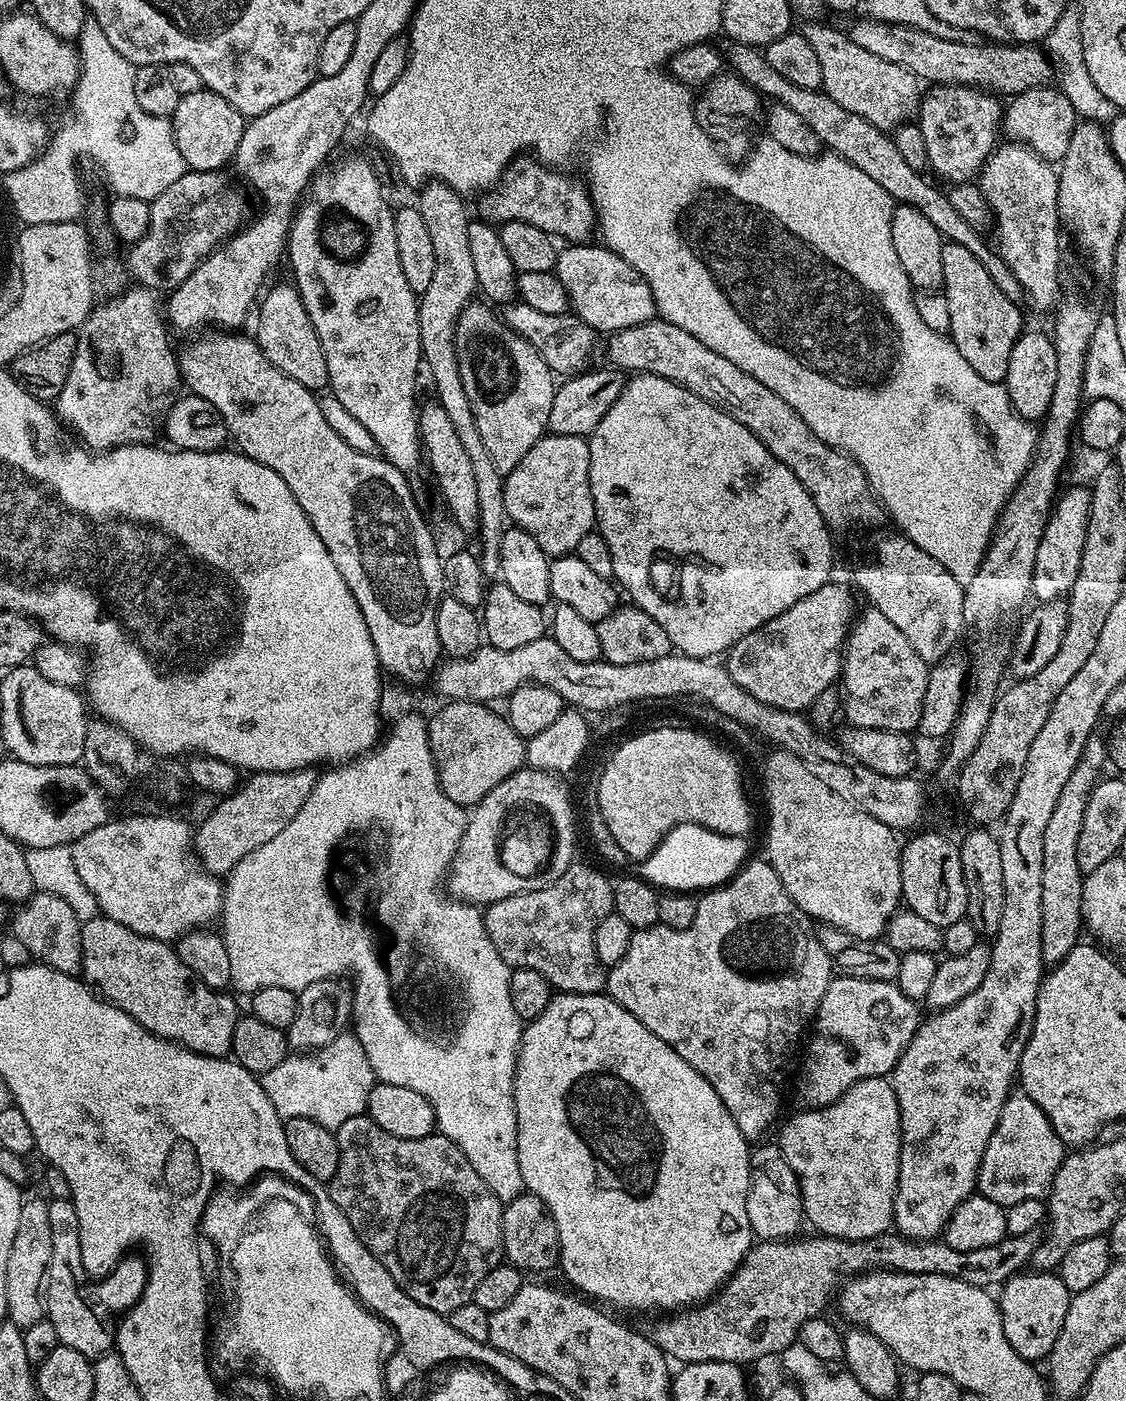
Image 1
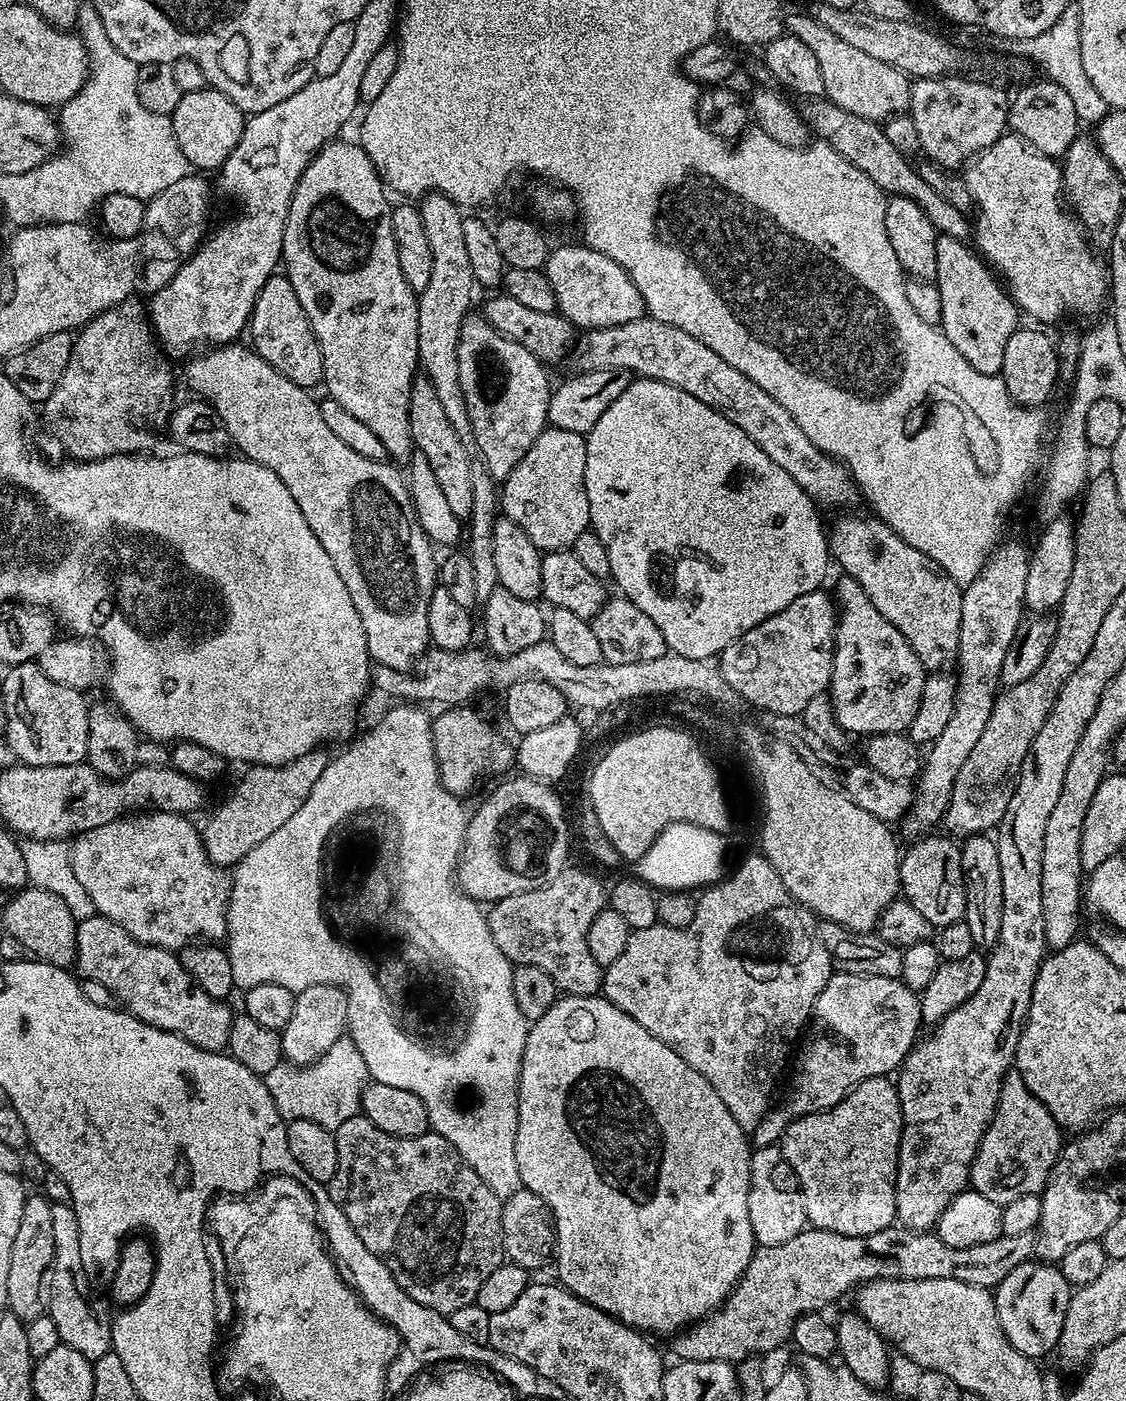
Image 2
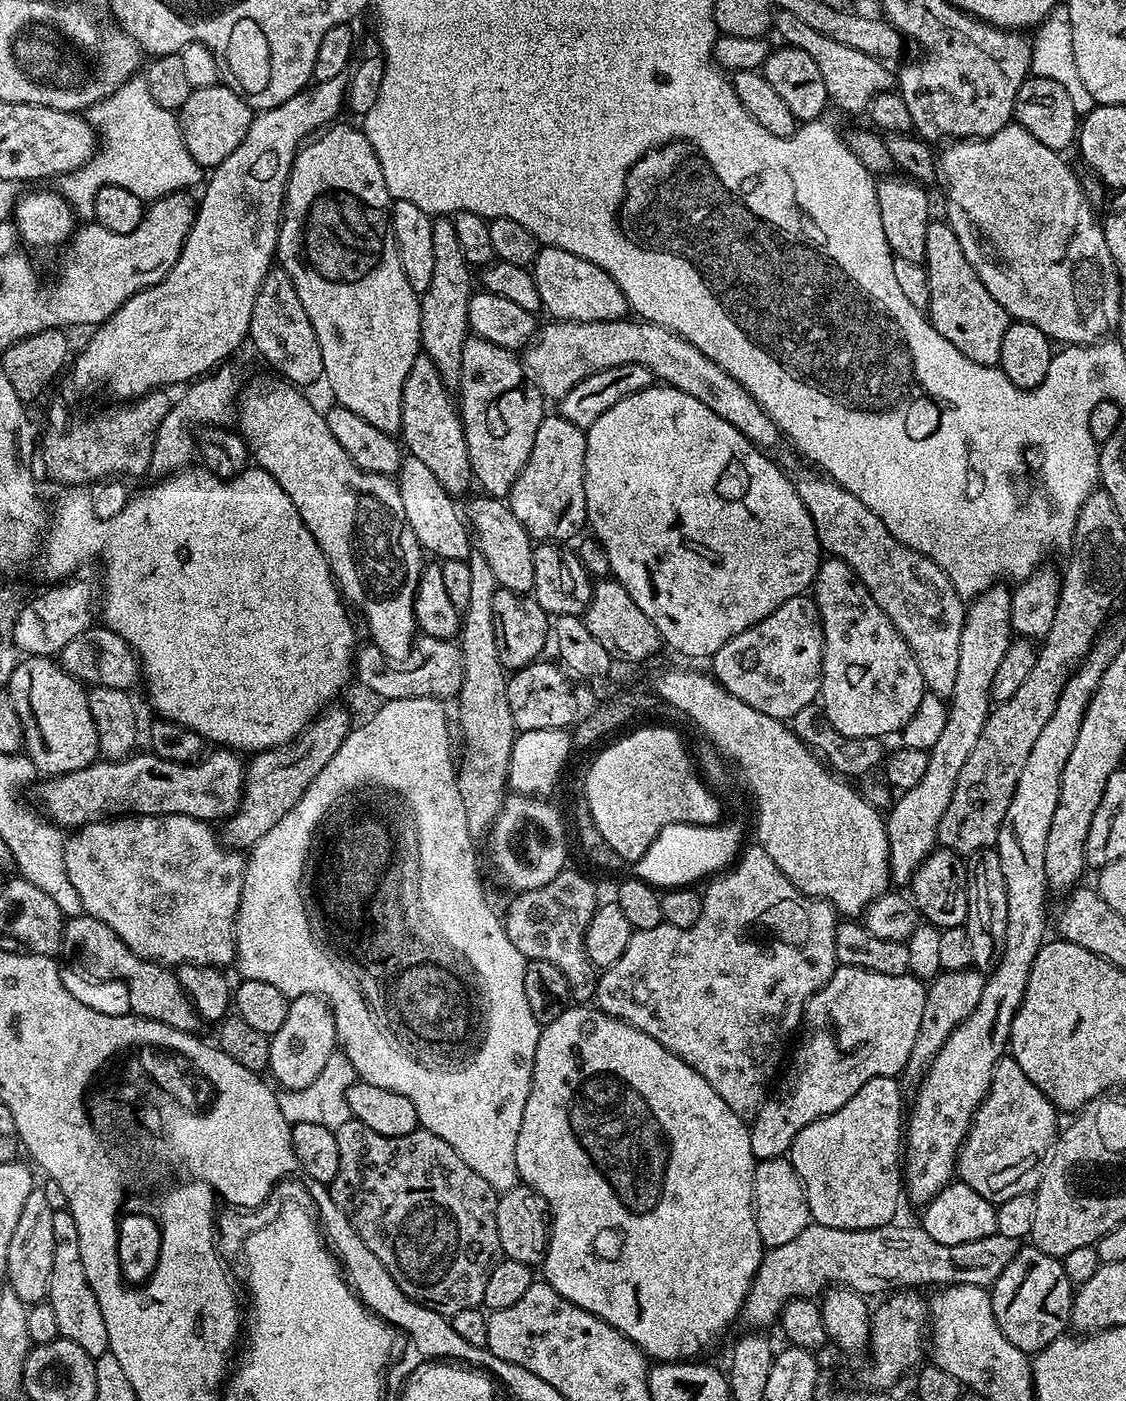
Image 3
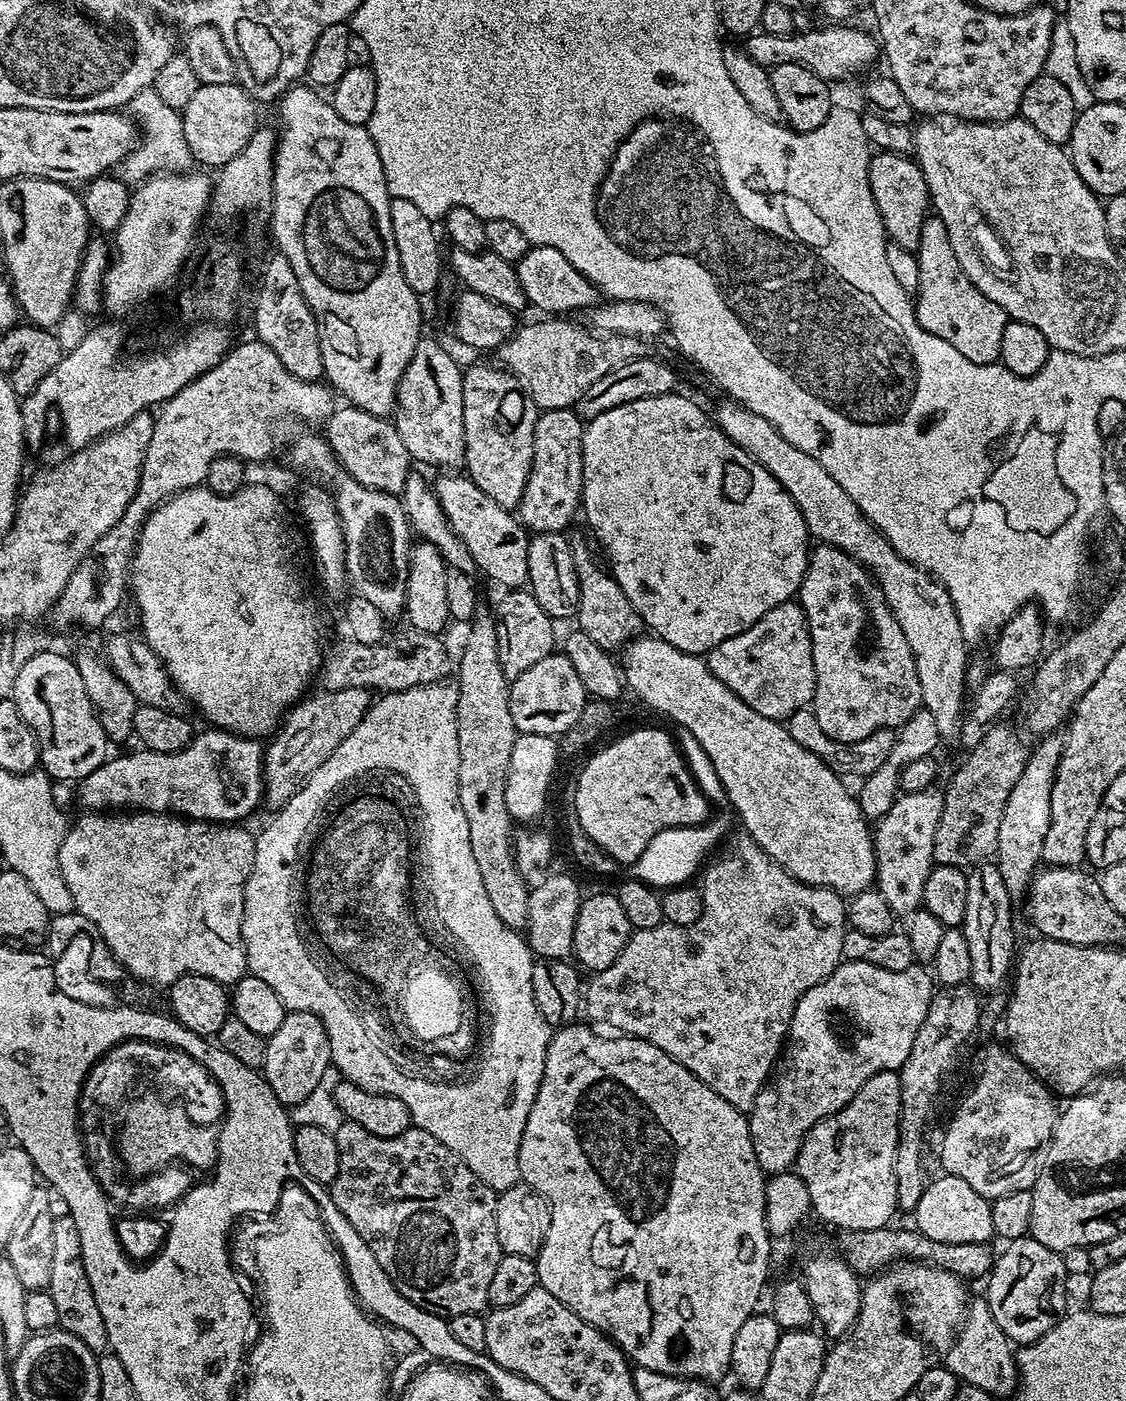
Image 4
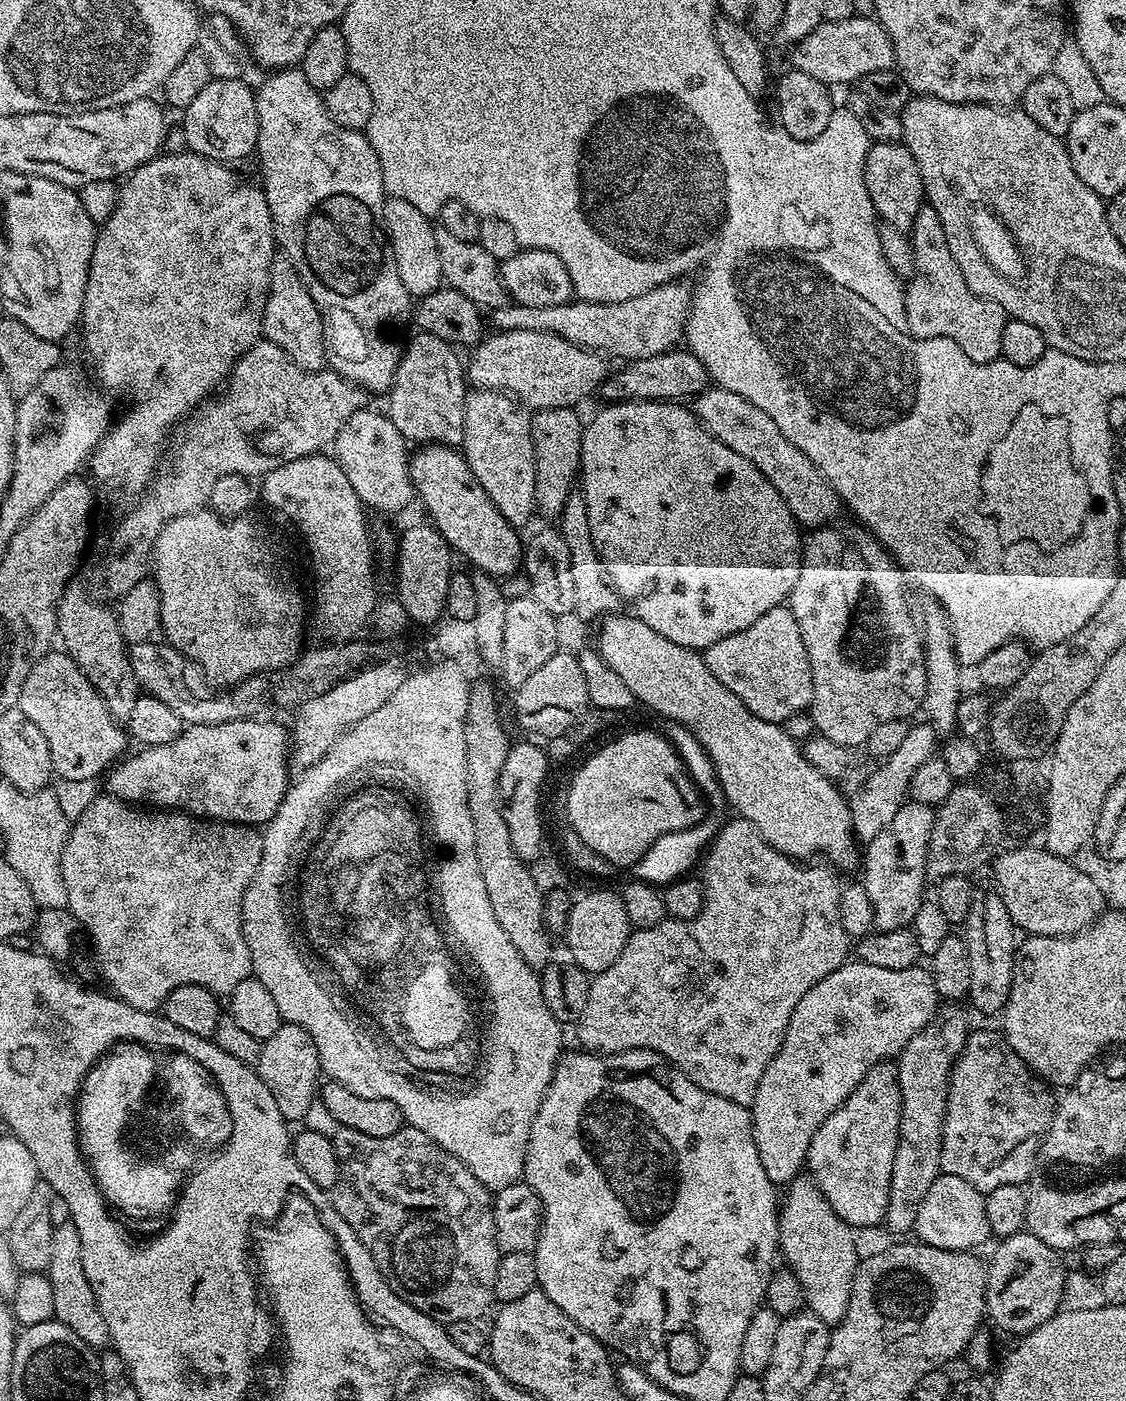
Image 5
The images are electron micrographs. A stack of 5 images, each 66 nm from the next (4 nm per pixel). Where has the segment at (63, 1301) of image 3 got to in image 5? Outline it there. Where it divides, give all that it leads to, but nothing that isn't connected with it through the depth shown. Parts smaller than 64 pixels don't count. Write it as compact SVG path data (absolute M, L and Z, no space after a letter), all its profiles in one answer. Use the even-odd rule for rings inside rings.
M57 1224L54 1227L54 1239L50 1254L50 1266L46 1273L50 1282L50 1290L54 1290L54 1319L74 1330L86 1346L104 1350L110 1344L110 1330L106 1330L106 1318L102 1318L102 1310L98 1310L98 1302L94 1302L94 1290L90 1290L90 1281L86 1279L86 1266L82 1266L82 1238L78 1238L78 1226L73 1224Z

